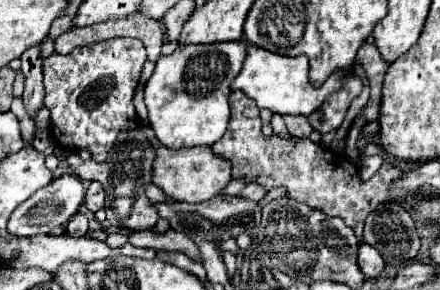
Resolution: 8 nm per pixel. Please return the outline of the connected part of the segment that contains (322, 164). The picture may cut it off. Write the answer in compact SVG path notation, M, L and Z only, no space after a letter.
M234 91L230 95L230 107L232 117L228 129L222 139L214 143L212 151L232 163L232 177L246 177L248 183L254 181L268 189L286 187L288 197L294 201L308 203L330 217L340 217L350 227L364 221L378 203L392 201L390 183L402 175L400 167L384 163L368 181L362 181L356 165L348 163L342 153L330 151L320 143L312 143L310 139L280 139L278 135L264 139L260 131L258 107L242 91Z

